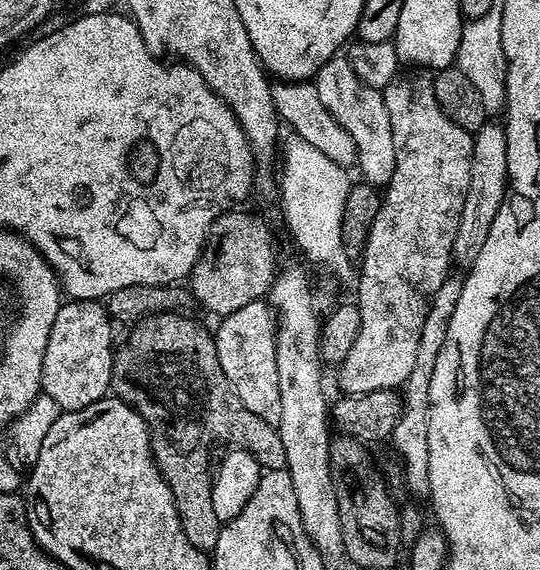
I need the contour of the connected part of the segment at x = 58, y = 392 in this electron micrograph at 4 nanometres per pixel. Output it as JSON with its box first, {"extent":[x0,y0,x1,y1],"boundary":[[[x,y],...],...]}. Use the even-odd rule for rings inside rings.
{"extent":[41,298,116,411],"boundary":[[[76,298],[60,305],[53,332],[49,332],[49,344],[45,346],[41,368],[42,393],[51,397],[60,411],[85,408],[111,390],[111,369],[116,351],[116,347],[111,346],[111,333],[111,317],[102,301]]]}

